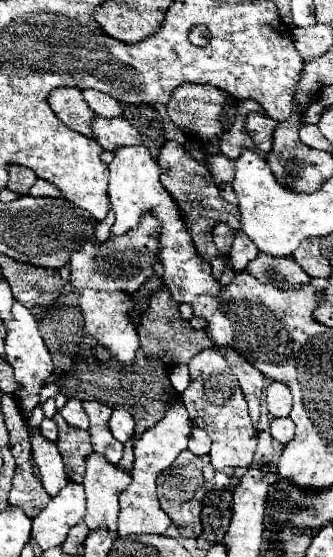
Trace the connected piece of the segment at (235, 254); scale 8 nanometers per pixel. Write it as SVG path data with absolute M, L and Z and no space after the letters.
M243 230L235 232L235 240L229 252L229 260L231 260L231 268L235 272L243 272L245 266L259 254L257 246L249 240L249 236Z

